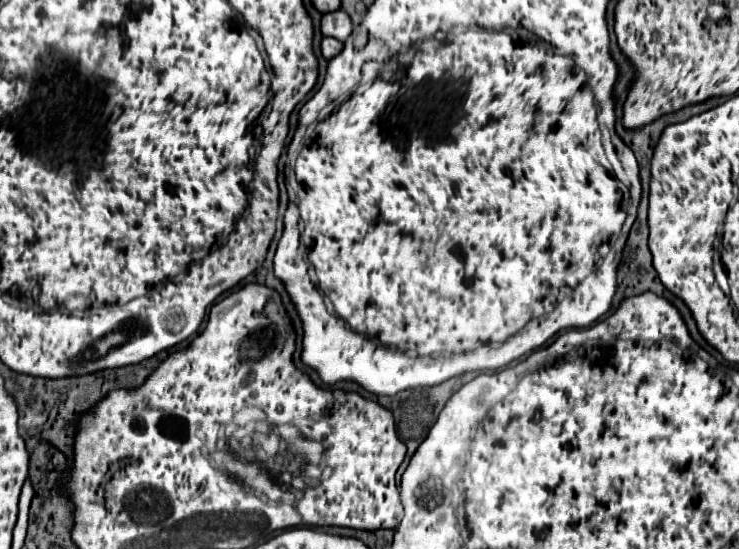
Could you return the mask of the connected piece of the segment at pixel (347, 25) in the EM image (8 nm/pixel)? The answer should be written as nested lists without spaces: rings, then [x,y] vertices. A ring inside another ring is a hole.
[[[335,10],[335,12],[329,12],[323,16],[321,32],[323,32],[323,36],[331,36],[331,38],[345,42],[349,38],[349,34],[353,32],[353,22],[349,20],[347,12]]]

